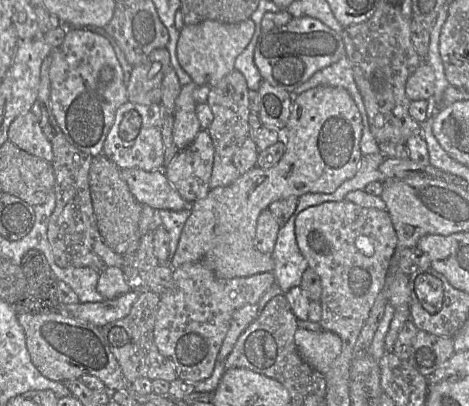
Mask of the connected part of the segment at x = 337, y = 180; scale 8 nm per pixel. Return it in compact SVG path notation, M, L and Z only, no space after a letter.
M318 85L294 97L288 122L282 131L285 152L280 161L269 169L256 166L240 174L232 184L212 188L205 198L191 203L191 213L181 232L177 250L170 259L170 266L176 268L186 262L204 260L220 279L273 272L272 255L260 252L254 244L260 213L269 208L272 202L291 196L299 198L306 193L330 194L343 182L352 178L362 157L360 151L362 128L360 112L348 91L342 87Z

